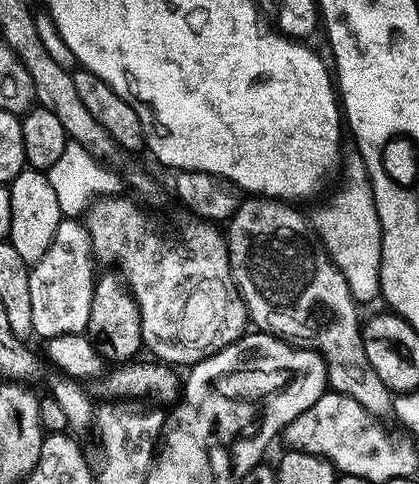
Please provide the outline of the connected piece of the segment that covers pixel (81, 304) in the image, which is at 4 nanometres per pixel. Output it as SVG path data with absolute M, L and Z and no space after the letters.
M76 218L61 219L46 254L42 254L40 261L30 268L30 307L34 318L32 331L37 337L87 333L94 291L92 264L94 257L87 227Z

